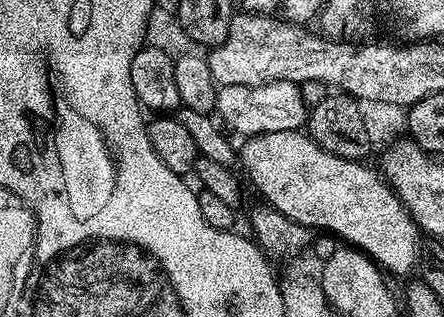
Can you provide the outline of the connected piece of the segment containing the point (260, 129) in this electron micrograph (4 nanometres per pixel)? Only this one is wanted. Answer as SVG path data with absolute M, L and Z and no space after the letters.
M273 80L267 84L237 84L236 86L223 84L218 88L217 119L231 133L239 132L242 138L272 134L280 130L297 132L305 125L307 115L308 105L302 97L301 87L290 80Z

